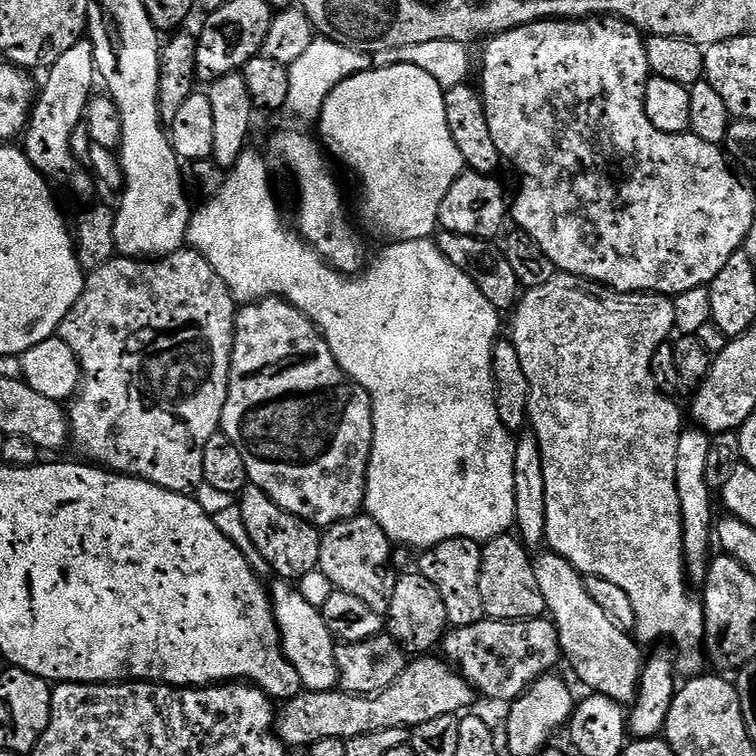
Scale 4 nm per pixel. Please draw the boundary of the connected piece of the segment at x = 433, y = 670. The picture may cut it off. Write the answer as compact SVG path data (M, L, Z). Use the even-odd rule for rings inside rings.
M425 654L409 659L402 674L390 687L383 688L371 696L357 696L354 692L333 690L331 692L310 692L302 690L297 696L283 701L277 711L276 735L289 749L307 749L322 738L349 740L358 734L370 734L379 728L414 729L430 718L454 716L471 709L478 699L478 693L471 684L452 669L443 658Z

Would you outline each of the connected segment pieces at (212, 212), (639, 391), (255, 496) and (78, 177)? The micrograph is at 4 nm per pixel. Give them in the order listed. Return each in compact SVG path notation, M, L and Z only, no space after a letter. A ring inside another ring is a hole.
M240 162L227 173L222 194L211 197L204 209L199 209L198 224L200 220L200 241L194 244L195 251L214 266L214 270L226 282L226 286L232 291L233 300L241 305L253 304L254 301L265 300L271 296L279 296L287 300L306 318L310 318L324 334L325 342L330 346L338 366L354 382L361 384L372 403L372 421L374 422L374 434L372 435L372 453L368 463L368 477L366 478L366 494L364 495L363 511L386 530L386 534L392 539L393 545L407 546L409 549L423 550L433 548L438 542L446 542L450 538L470 538L487 542L496 536L505 535L515 525L514 514L514 454L516 445L514 436L502 424L498 416L496 405L496 383L492 378L491 354L500 335L501 313L497 312L494 305L486 302L482 290L474 286L474 282L454 262L450 262L442 254L439 243L431 239L426 240L401 240L389 243L388 249L381 254L380 260L376 260L363 269L362 274L345 274L334 271L331 264L305 243L304 237L297 234L291 227L284 225L280 217L280 208L276 205L276 196L272 193L272 180L268 177L268 168L264 164L244 164Z
M557 274L554 278L550 278L550 282L546 282L546 286L538 286L537 288L529 288L521 295L519 304L514 309L512 320L512 335L510 341L517 348L519 361L522 362L523 373L526 374L526 379L529 382L529 406L527 423L530 425L530 430L538 438L538 446L542 450L542 474L546 478L546 534L544 535L547 547L559 554L562 558L566 558L566 562L570 562L577 568L581 576L597 576L598 578L606 578L606 582L614 582L614 586L619 586L626 592L626 598L630 598L630 606L634 610L634 636L641 645L647 646L655 640L673 640L676 643L676 648L680 653L674 656L674 668L677 673L683 674L685 677L691 678L705 671L706 656L702 651L704 642L704 610L699 599L691 600L688 597L688 588L690 589L690 581L686 575L684 567L684 543L682 542L682 506L678 506L678 486L674 478L674 457L678 451L678 438L682 431L682 423L680 424L680 408L675 403L673 397L666 396L656 388L656 383L652 377L652 359L654 358L654 350L658 350L658 346L662 346L669 339L668 335L673 335L676 323L674 322L674 306L672 300L667 296L661 296L654 292L618 292L614 288L608 287L607 284L597 284L595 280L587 280L584 276L570 276L567 274Z
M251 482L241 490L240 520L244 523L244 532L250 543L256 547L256 552L277 572L284 582L299 582L304 575L319 569L321 529L315 524L306 522L278 506L258 486Z
M85 38L74 42L74 46L70 46L70 50L66 50L66 54L62 54L62 58L58 58L58 62L54 62L51 68L47 69L45 76L48 77L45 78L44 84L42 80L38 101L32 109L26 135L23 137L25 140L24 144L22 143L22 150L28 155L28 161L45 178L65 184L74 195L88 200L92 196L92 191L98 188L98 184L93 173L76 161L76 156L72 153L72 135L75 134L79 124L81 127L88 110L88 102L94 95L92 87L98 84L91 39Z

